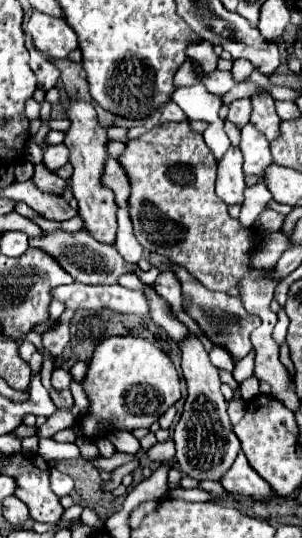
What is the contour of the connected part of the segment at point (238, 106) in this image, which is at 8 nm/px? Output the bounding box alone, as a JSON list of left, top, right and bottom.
[228,99,252,129]

